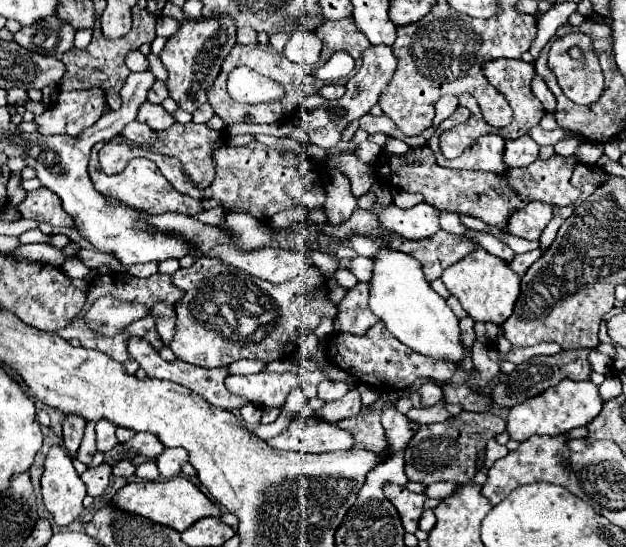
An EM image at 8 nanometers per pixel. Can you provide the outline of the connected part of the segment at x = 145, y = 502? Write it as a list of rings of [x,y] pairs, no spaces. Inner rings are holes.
[[[173,477],[167,481],[133,481],[127,483],[123,489],[117,491],[117,495],[111,499],[111,503],[115,509],[131,513],[131,515],[139,515],[143,519],[149,519],[153,523],[159,525],[167,525],[175,531],[185,531],[187,527],[191,527],[195,521],[209,517],[209,515],[221,515],[219,507],[205,495],[201,493],[201,489],[191,483],[185,477]]]

